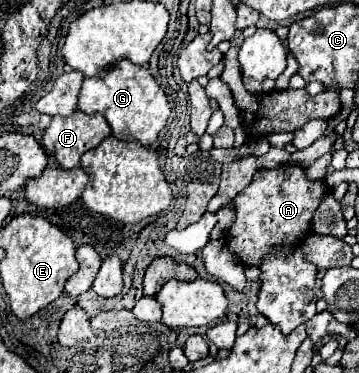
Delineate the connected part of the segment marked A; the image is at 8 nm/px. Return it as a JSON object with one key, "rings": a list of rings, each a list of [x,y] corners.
{"rings":[[[282,164],[272,170],[258,170],[252,184],[236,196],[236,220],[228,230],[228,248],[238,254],[246,266],[258,266],[268,248],[280,244],[298,246],[310,232],[310,220],[328,186],[322,180],[308,180],[302,166]]]}

